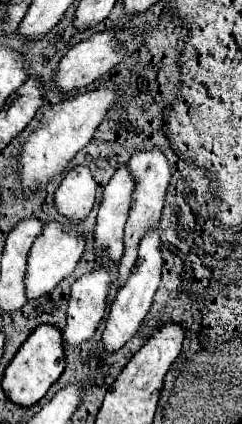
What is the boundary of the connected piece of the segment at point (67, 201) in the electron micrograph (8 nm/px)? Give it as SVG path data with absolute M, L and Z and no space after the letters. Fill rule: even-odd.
M76 165L66 173L60 187L56 189L56 207L62 215L70 217L72 223L80 223L88 217L94 207L96 181L86 165Z

